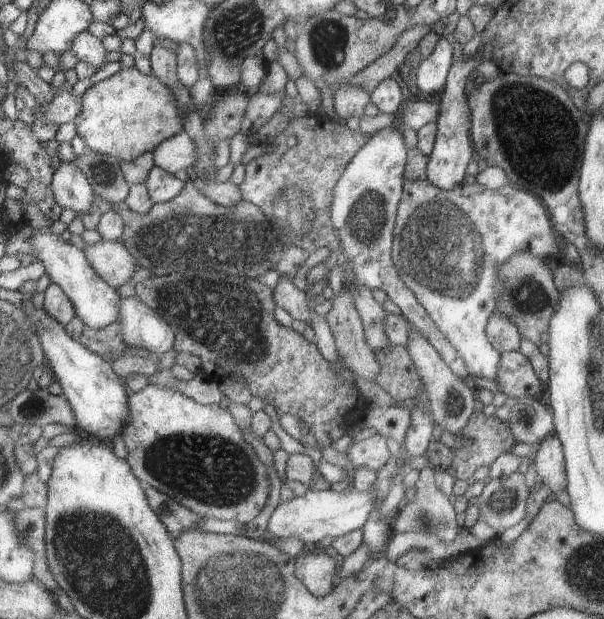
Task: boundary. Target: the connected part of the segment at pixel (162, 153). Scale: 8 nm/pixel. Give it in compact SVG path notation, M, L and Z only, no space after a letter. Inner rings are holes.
M185 130L165 139L153 150L155 165L174 174L179 169L189 169L197 163L195 143Z

